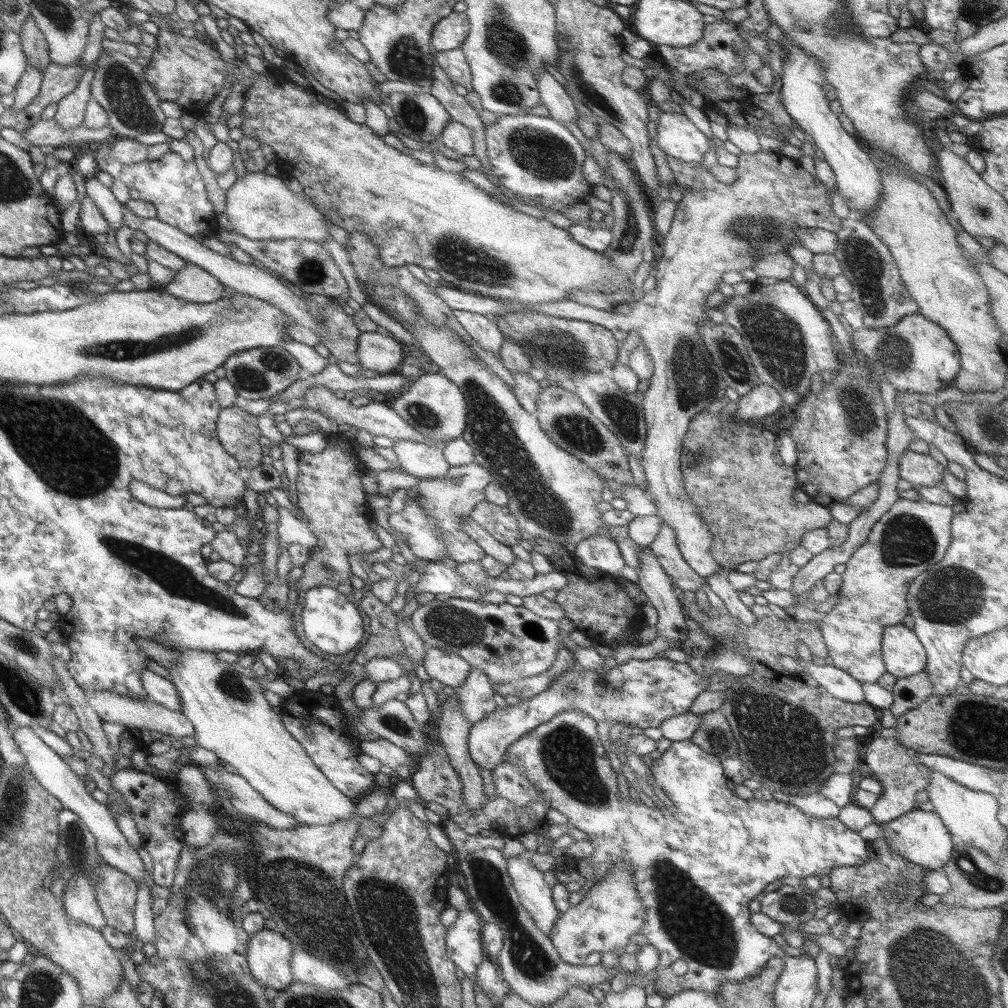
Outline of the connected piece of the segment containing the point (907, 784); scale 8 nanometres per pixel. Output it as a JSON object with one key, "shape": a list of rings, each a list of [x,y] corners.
{"shape":[[[873,738],[871,742],[867,742],[863,746],[861,762],[869,768],[869,772],[875,776],[875,780],[881,782],[881,788],[883,788],[877,802],[869,808],[869,814],[875,822],[879,822],[879,824],[893,822],[895,818],[901,818],[903,814],[917,808],[915,794],[919,790],[927,788],[927,778],[925,778],[925,772],[921,770],[921,766],[917,764],[917,760],[907,754],[905,746],[901,746],[895,738]]]}

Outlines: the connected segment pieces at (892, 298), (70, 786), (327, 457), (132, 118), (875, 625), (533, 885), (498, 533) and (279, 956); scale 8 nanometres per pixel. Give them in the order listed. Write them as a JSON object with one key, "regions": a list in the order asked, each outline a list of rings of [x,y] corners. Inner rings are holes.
{"regions":[[[[853,218],[839,220],[839,228],[835,232],[837,244],[833,256],[839,262],[841,274],[851,282],[851,292],[847,294],[857,308],[863,314],[863,328],[869,330],[881,330],[895,326],[903,316],[919,312],[917,304],[911,300],[905,284],[901,282],[899,270],[895,266],[893,256],[887,252],[887,248],[881,244],[881,240],[861,222],[855,222]]],[[[19,728],[19,730],[13,730],[13,740],[17,740],[17,748],[19,752],[25,756],[25,766],[29,768],[29,772],[33,774],[33,778],[41,784],[41,788],[45,792],[49,792],[53,798],[57,798],[63,806],[63,810],[71,810],[73,814],[77,814],[81,818],[81,822],[85,824],[87,832],[91,834],[91,838],[95,840],[95,848],[97,848],[97,856],[111,868],[115,870],[121,870],[123,874],[129,874],[135,882],[141,880],[145,876],[145,870],[143,870],[143,862],[139,860],[137,852],[129,846],[129,842],[125,842],[125,838],[121,836],[119,832],[119,824],[117,820],[111,816],[109,808],[105,804],[99,804],[91,798],[91,794],[85,790],[87,788],[87,782],[79,776],[75,776],[67,764],[63,764],[61,756],[51,750],[47,744],[43,744],[41,738],[37,738],[33,734],[31,728]]],[[[339,430],[335,434],[327,434],[323,432],[325,440],[327,440],[327,446],[321,450],[321,452],[305,452],[305,450],[297,450],[299,458],[297,458],[297,482],[295,482],[295,488],[297,488],[297,508],[303,512],[303,516],[309,520],[309,526],[317,538],[317,546],[311,548],[309,552],[309,560],[303,564],[303,576],[301,580],[297,580],[297,584],[291,584],[291,588],[297,592],[297,610],[295,610],[295,620],[297,620],[297,614],[301,612],[299,606],[305,598],[305,592],[307,590],[313,590],[313,588],[333,588],[335,592],[343,594],[347,598],[347,602],[359,606],[359,602],[355,602],[353,598],[353,590],[357,586],[353,574],[351,574],[351,564],[347,562],[347,554],[351,556],[359,556],[359,554],[371,554],[371,552],[377,552],[377,548],[381,548],[381,542],[377,538],[377,534],[369,528],[369,524],[373,522],[373,512],[369,508],[369,504],[365,502],[365,490],[363,490],[363,484],[361,484],[361,478],[365,474],[365,466],[359,462],[357,458],[357,452],[351,444],[351,440],[341,434]]],[[[105,50],[95,62],[95,74],[91,80],[91,100],[95,100],[95,104],[103,108],[109,120],[109,130],[119,140],[135,140],[137,134],[159,132],[165,120],[159,110],[159,100],[143,82],[141,66],[119,52]]],[[[897,500],[871,528],[863,546],[859,546],[849,560],[845,562],[845,570],[841,574],[841,586],[837,592],[837,606],[821,616],[819,634],[821,642],[825,644],[827,658],[831,666],[847,672],[855,682],[863,684],[877,684],[877,680],[887,674],[883,656],[881,656],[881,634],[885,626],[901,626],[907,612],[907,588],[919,576],[925,574],[933,564],[937,564],[949,546],[951,540],[951,506],[945,504],[931,504],[923,500]]],[[[527,852],[505,860],[507,860],[507,874],[511,878],[511,884],[517,892],[521,906],[529,912],[541,934],[547,936],[559,912],[555,910],[555,904],[551,900],[551,890],[543,882],[543,872],[531,866]]],[[[481,500],[469,514],[471,520],[475,520],[483,530],[487,530],[499,544],[503,546],[515,546],[519,542],[519,528],[517,522],[513,518],[513,514],[509,514],[507,506],[493,506],[485,500]]],[[[263,928],[249,936],[245,950],[249,972],[263,988],[281,992],[293,984],[289,966],[293,944],[285,940],[281,932]]]]}

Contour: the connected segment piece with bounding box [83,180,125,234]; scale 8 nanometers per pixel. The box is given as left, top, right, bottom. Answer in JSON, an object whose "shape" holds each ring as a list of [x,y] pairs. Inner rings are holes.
{"shape":[[[89,180],[83,184],[85,186],[85,194],[89,196],[89,200],[93,202],[93,206],[97,208],[97,212],[101,214],[101,218],[105,220],[105,224],[109,226],[109,230],[113,230],[115,234],[119,232],[123,224],[123,212],[125,212],[125,206],[119,204],[113,194],[109,192],[107,186],[99,184],[97,180]]]}

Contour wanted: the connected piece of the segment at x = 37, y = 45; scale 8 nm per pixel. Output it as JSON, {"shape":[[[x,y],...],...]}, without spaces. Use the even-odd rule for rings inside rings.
{"shape":[[[27,18],[21,26],[21,32],[19,32],[19,38],[21,38],[21,48],[23,48],[23,54],[27,56],[27,62],[37,68],[39,72],[43,72],[47,66],[49,66],[49,54],[47,54],[47,42],[45,42],[45,36],[43,32],[37,28],[35,20],[33,18]]]}

